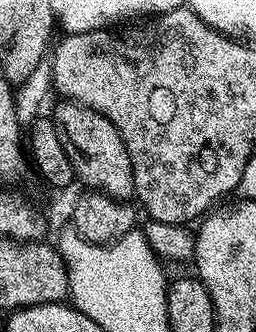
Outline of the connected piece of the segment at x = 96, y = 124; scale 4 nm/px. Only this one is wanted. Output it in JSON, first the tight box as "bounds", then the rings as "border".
{"bounds":[50,99,134,199],"border":[[[60,99],[57,102],[56,110],[51,110],[50,116],[56,124],[58,139],[62,139],[66,159],[70,159],[76,172],[76,181],[98,193],[121,199],[131,198],[134,193],[134,171],[118,127],[110,123],[106,115],[80,105],[77,101]]]}

